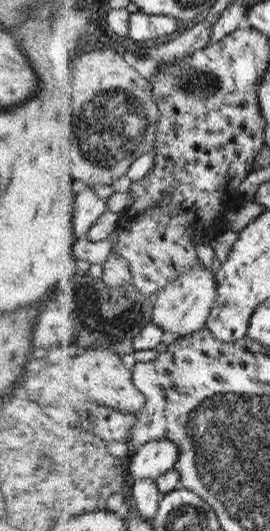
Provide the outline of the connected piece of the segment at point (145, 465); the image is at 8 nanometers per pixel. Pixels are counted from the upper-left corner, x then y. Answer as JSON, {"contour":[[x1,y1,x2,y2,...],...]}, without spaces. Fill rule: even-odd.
{"contour":[[161,439,144,444,137,452,132,452,128,465,128,474,133,482,139,479,159,479,168,471,176,469,177,462,181,457,181,446,176,441]]}

